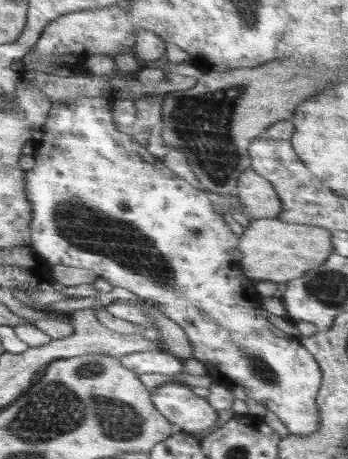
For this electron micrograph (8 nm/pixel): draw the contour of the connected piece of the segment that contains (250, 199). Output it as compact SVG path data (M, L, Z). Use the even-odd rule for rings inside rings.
M247 167L247 170L240 175L234 192L242 204L242 212L251 219L276 218L282 211L282 202L280 202L272 183L258 175L250 167Z

